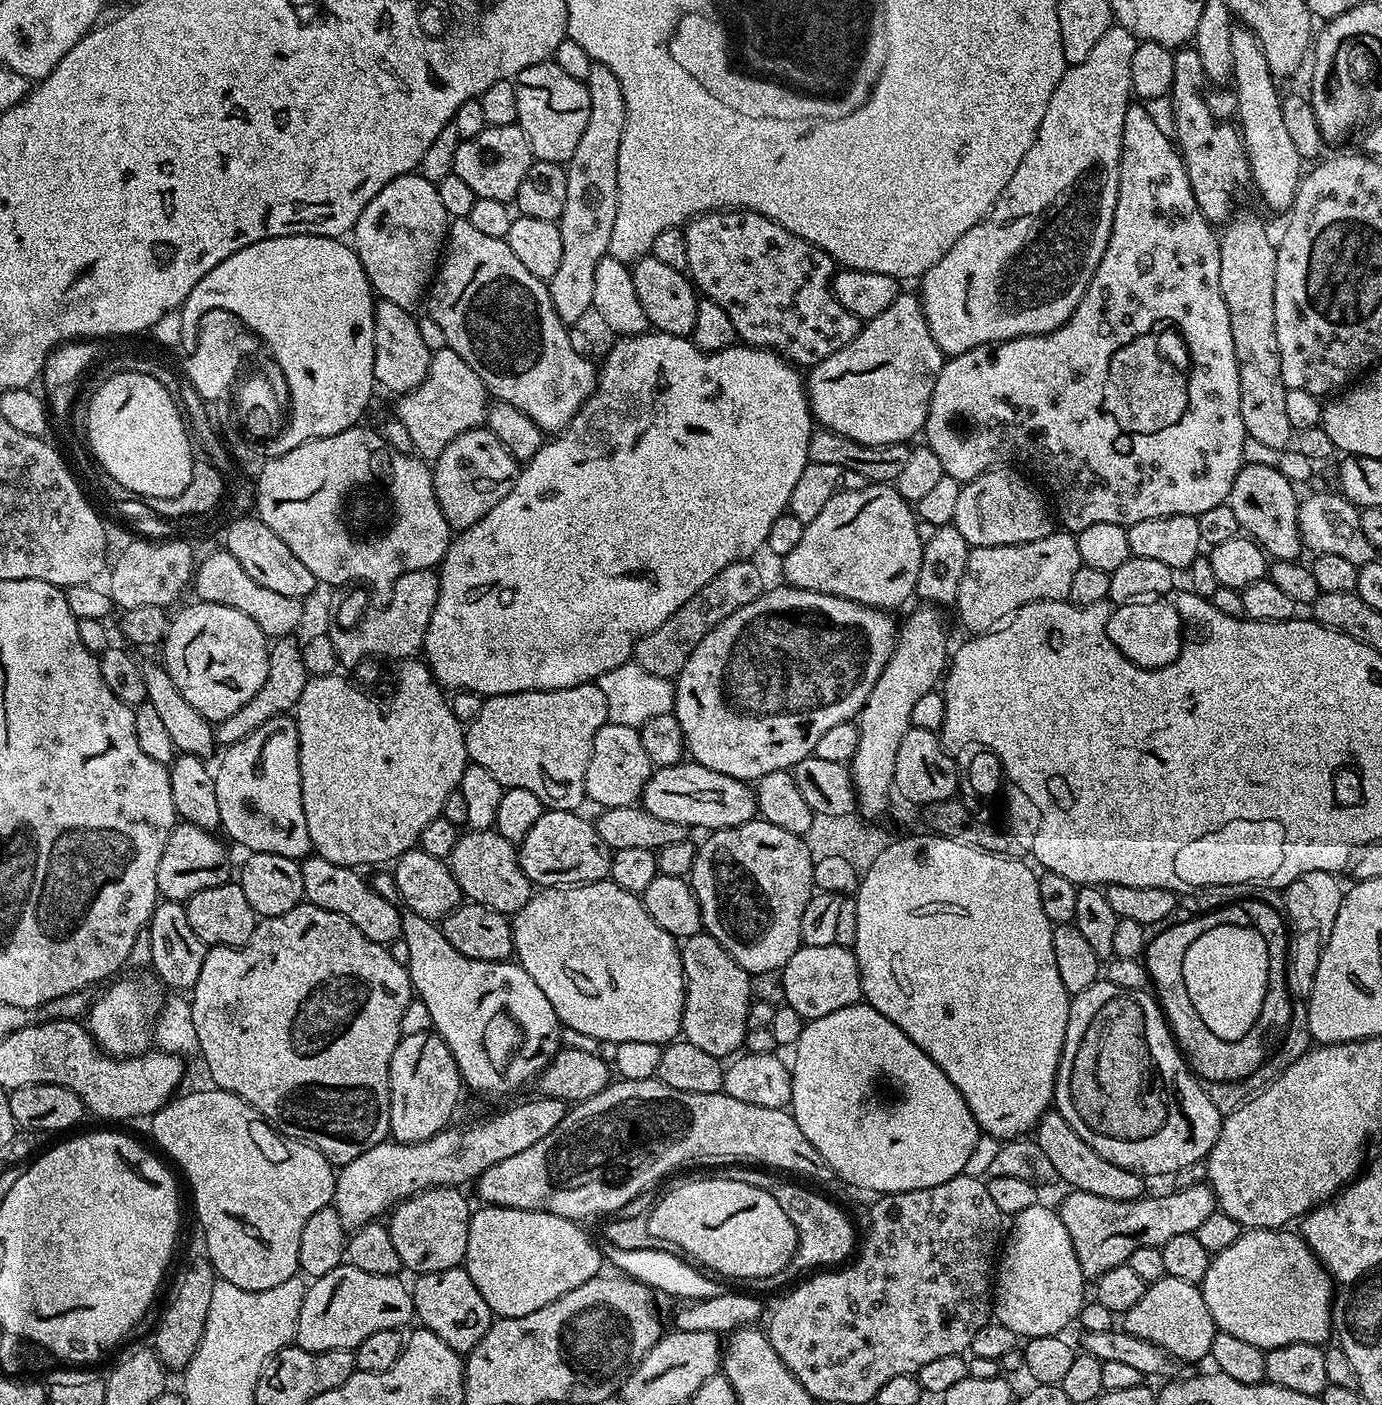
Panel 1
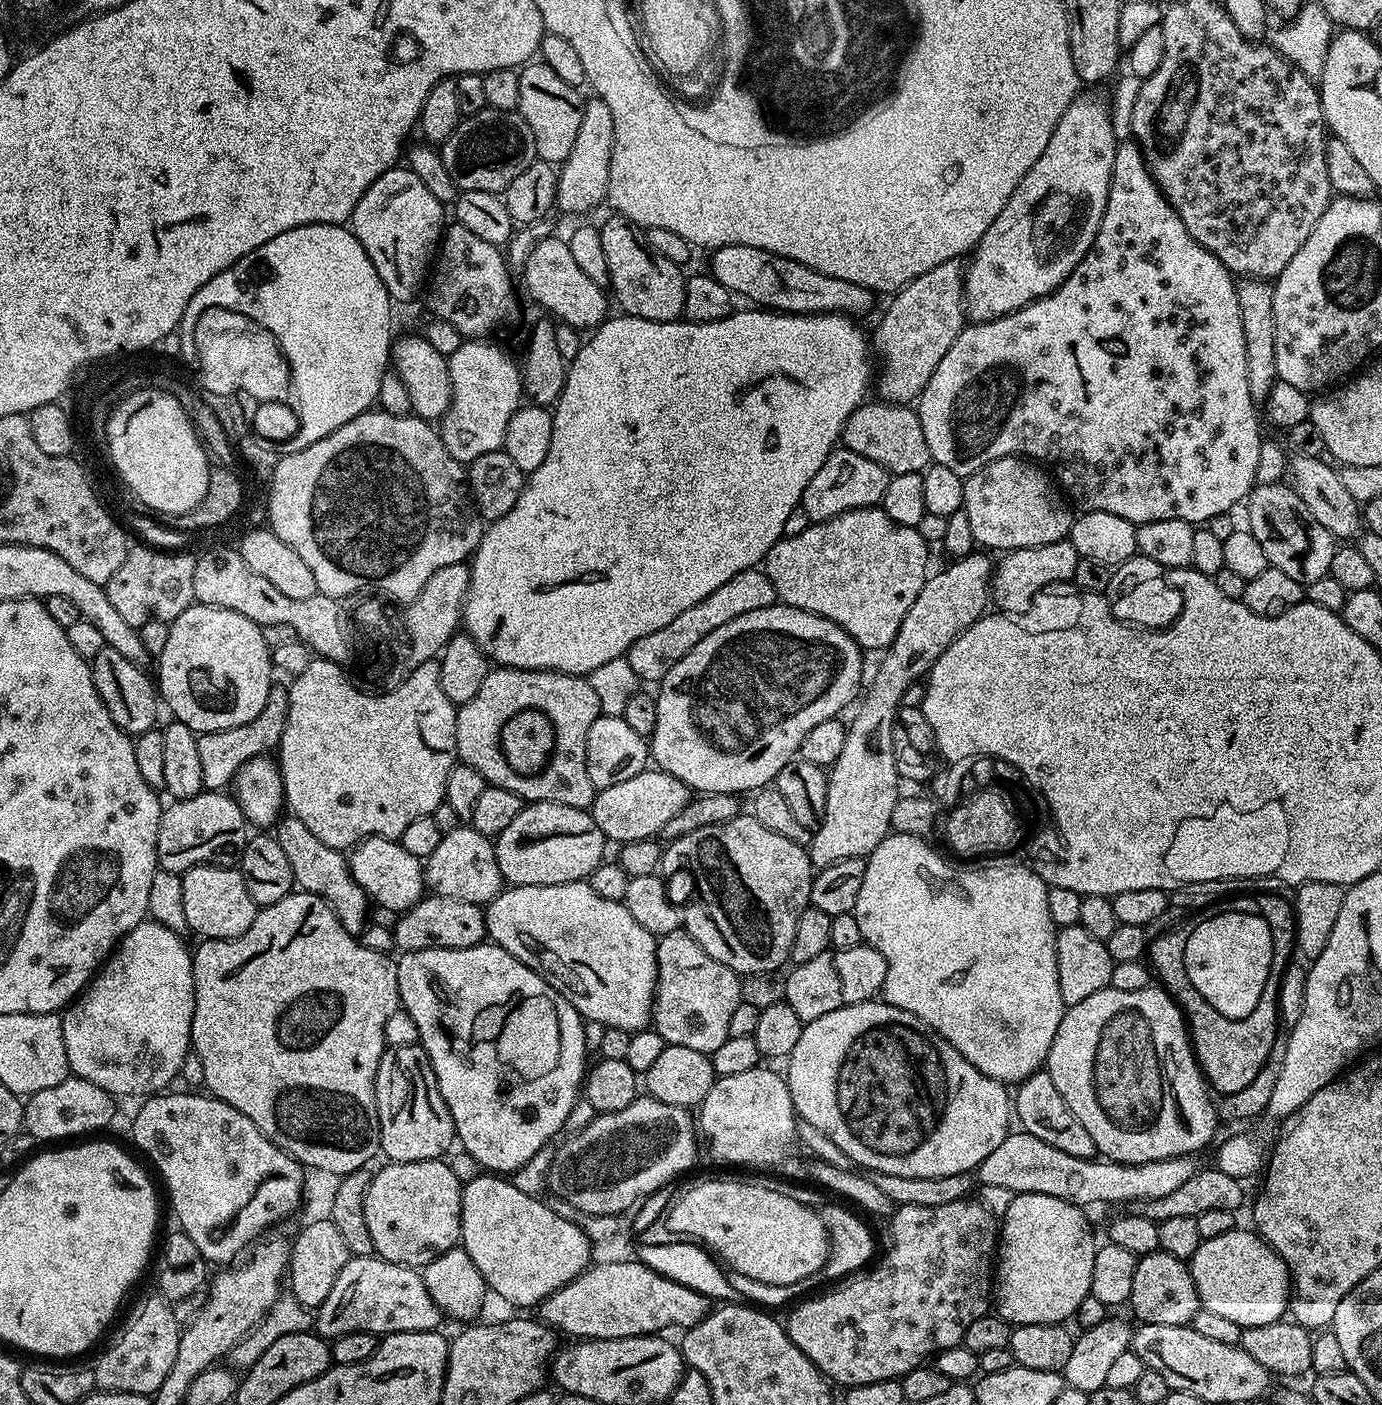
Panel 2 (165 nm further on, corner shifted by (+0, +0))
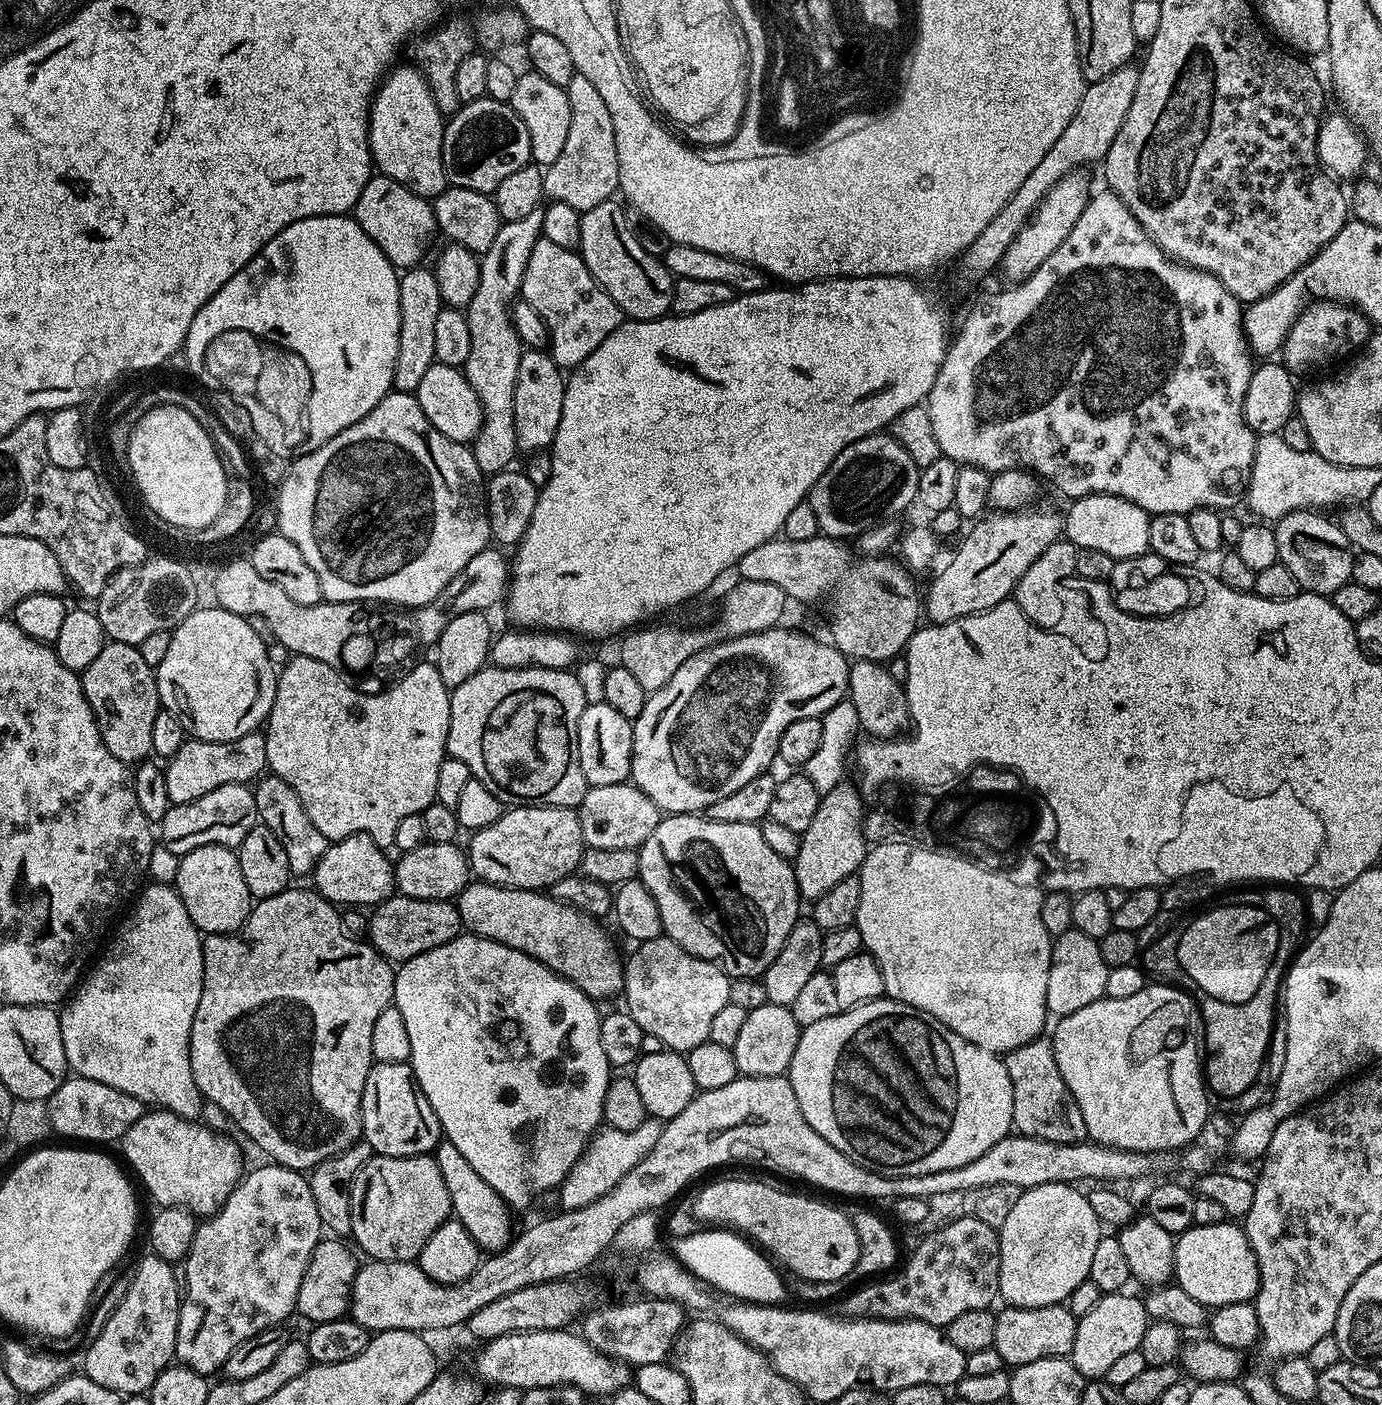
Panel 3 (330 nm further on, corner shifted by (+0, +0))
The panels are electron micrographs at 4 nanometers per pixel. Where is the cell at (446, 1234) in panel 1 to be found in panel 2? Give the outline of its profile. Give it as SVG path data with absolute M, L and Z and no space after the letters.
M443 1159L423 1160L422 1162L390 1162L382 1170L373 1173L366 1198L363 1200L363 1213L369 1227L373 1251L381 1259L391 1264L423 1266L438 1258L446 1250L457 1247L460 1239L460 1193L462 1180Z

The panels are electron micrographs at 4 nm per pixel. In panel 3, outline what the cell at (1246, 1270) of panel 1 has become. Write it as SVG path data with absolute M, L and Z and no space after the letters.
M1225 1222L1214 1226L1198 1226L1179 1233L1175 1237L1174 1280L1180 1285L1194 1302L1203 1304L1205 1309L1215 1310L1222 1306L1230 1306L1230 1302L1252 1302L1256 1299L1256 1291L1260 1289L1260 1271L1254 1258L1254 1250L1246 1238L1243 1227L1236 1222Z

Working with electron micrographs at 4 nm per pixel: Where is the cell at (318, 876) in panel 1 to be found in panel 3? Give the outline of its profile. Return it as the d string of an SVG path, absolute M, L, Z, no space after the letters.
M265 774L255 781L256 814L259 823L272 831L274 838L282 842L282 850L286 850L286 862L290 862L292 876L304 876L315 873L322 854L326 854L329 841L310 822L310 814L302 806L302 798L294 794L294 786L282 782L282 778L271 774Z

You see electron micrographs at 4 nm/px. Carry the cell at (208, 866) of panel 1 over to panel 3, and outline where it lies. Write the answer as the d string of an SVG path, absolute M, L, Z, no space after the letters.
M231 784L218 786L218 790L210 790L210 794L202 794L202 798L194 798L194 802L174 804L166 814L166 818L158 821L158 836L163 847L168 848L180 857L198 846L226 844L239 846L246 834L258 823L256 814L256 794L247 784Z

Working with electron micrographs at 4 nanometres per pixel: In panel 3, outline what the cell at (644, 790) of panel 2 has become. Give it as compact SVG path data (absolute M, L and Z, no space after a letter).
M631 782L618 786L589 787L579 809L582 838L585 845L598 850L639 849L654 834L654 826L662 819L660 808Z

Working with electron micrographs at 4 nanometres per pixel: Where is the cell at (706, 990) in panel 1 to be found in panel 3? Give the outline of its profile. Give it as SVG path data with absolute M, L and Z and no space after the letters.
M666 935L653 940L641 940L635 945L632 957L624 960L624 986L622 1000L625 1000L626 1011L633 1016L634 1021L644 1031L645 1036L659 1038L665 1049L686 1054L694 1050L694 1046L702 1046L708 1040L712 1019L718 1015L718 1010L726 1006L730 1000L732 980L727 972L718 964L698 958L682 946L678 946Z

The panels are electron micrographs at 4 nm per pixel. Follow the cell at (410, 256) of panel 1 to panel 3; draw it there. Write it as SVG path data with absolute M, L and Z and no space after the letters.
M373 174L366 182L354 209L354 219L374 238L374 242L390 258L398 270L417 267L428 252L432 235L437 235L436 215L432 204L406 186L394 182L394 178Z

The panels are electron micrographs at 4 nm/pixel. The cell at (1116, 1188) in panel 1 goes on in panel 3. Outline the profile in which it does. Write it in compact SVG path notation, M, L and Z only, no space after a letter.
M1037 1038L1026 1042L1026 1046L1018 1046L1018 1050L1007 1053L1003 1061L1014 1086L1012 1122L1019 1135L1036 1136L1039 1140L1059 1144L1082 1144L1088 1140L1082 1110L1078 1110L1074 1094L1070 1094L1066 1082L1062 1082L1058 1062L1054 1062L1051 1039Z

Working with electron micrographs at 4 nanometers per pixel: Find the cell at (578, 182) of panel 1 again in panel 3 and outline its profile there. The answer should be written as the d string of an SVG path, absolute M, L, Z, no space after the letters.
M521 351L518 362L518 378L514 382L514 430L516 431L516 447L521 453L540 454L551 449L554 438L558 434L558 422L562 422L565 383L565 373L553 362L547 351Z

